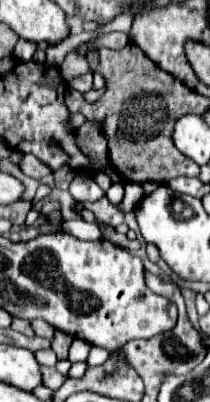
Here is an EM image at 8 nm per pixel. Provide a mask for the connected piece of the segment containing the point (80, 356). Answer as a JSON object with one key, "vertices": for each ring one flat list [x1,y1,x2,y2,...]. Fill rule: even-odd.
{"vertices":[[74,340,72,346,70,346,70,356,68,356,68,360,70,360,70,362,86,362,88,352,90,352,90,344,86,344,84,340]]}

